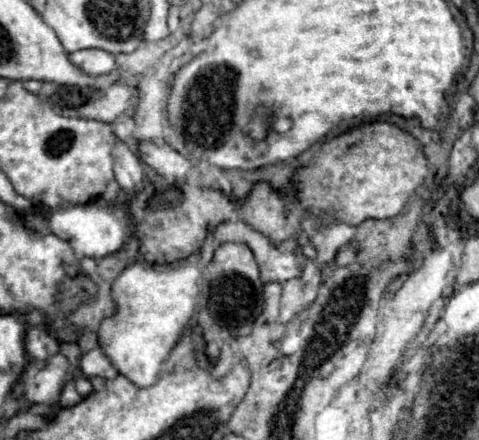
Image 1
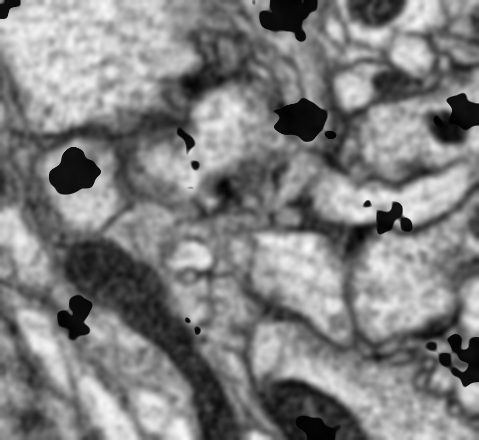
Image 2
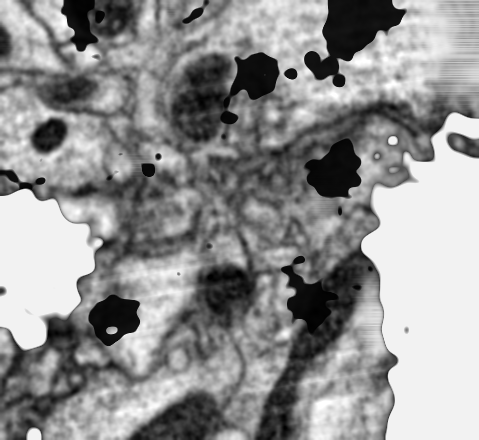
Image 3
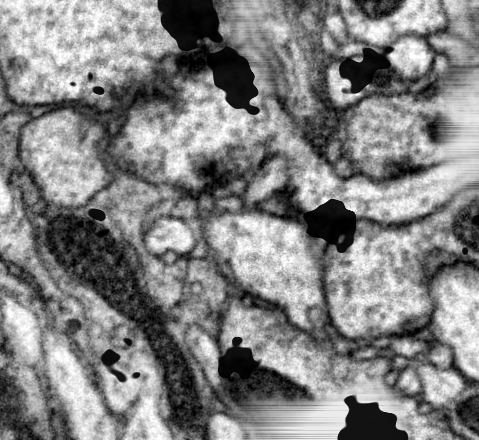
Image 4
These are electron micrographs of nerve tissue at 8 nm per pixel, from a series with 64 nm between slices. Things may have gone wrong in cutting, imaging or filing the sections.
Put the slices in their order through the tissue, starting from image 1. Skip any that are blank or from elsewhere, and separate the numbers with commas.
1, 3, 2, 4

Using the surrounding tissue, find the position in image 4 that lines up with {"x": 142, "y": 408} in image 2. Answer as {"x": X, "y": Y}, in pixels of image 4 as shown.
{"x": 112, "y": 384}

